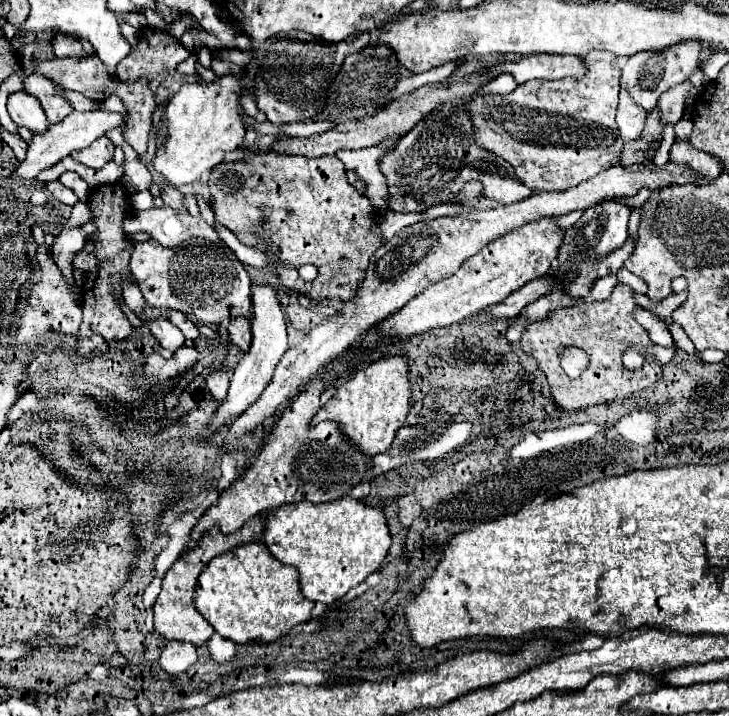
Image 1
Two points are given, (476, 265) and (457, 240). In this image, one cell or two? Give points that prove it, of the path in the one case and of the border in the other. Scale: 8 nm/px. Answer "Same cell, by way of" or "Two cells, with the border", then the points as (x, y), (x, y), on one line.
Two cells, with the border (439, 282), (456, 274), (465, 260), (478, 254), (487, 244), (494, 242), (503, 235)

